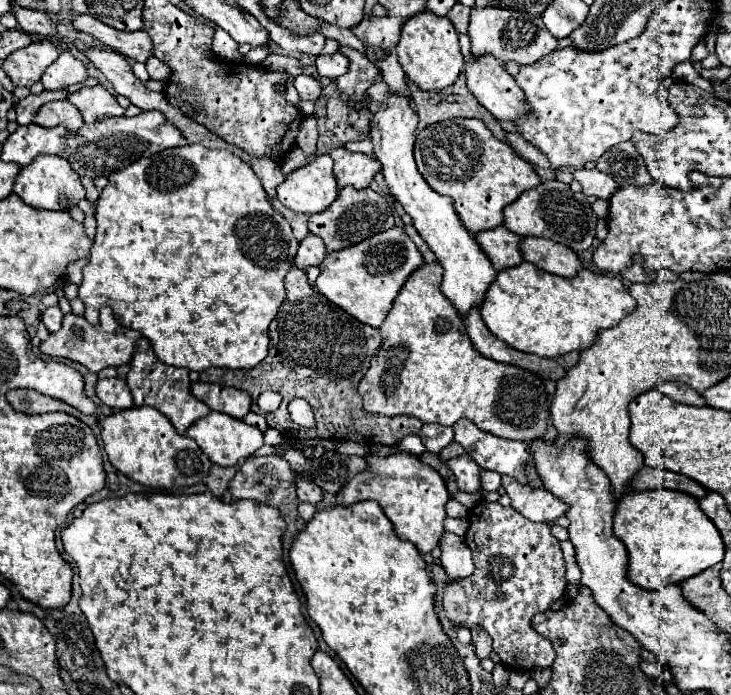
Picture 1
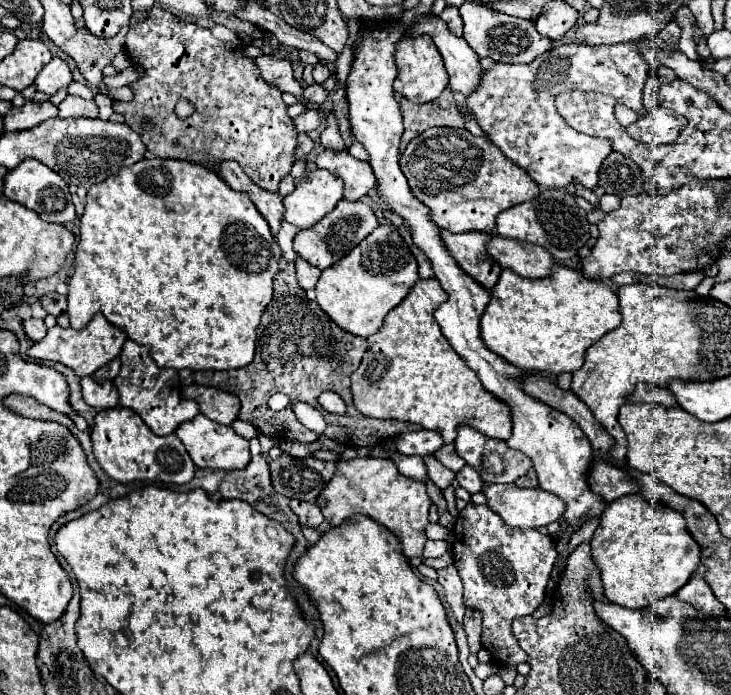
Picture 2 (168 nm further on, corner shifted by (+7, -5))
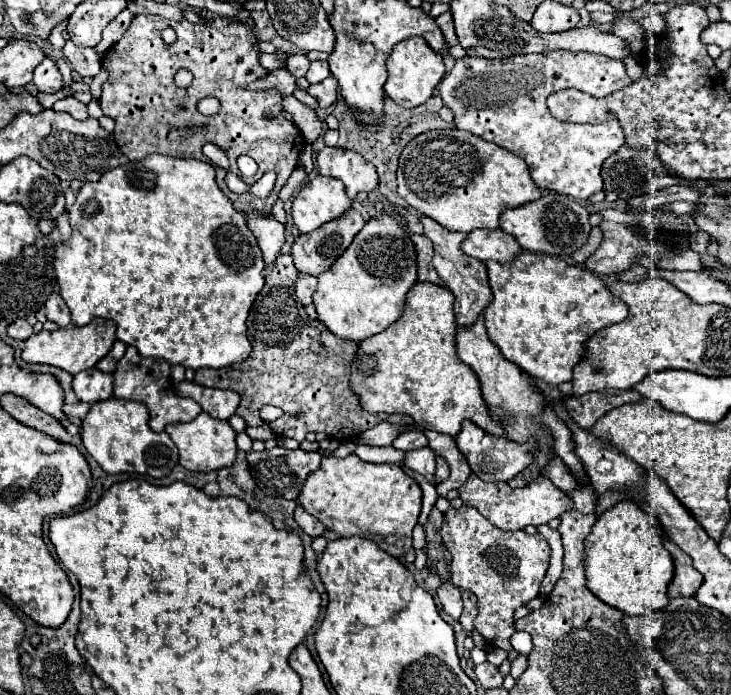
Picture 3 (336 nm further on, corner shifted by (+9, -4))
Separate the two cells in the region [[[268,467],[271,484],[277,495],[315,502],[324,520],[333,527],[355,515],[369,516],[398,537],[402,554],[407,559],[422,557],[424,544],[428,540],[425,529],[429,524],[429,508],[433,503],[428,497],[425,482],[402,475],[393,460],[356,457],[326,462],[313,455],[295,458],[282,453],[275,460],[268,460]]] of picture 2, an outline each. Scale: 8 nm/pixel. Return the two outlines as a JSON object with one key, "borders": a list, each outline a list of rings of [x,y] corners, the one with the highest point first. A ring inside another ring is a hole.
{"borders":[[[[285,453],[275,460],[268,460],[275,493],[306,502],[315,502],[315,497],[334,476],[336,464],[336,461],[326,462],[313,455],[295,458]]],[[[356,457],[338,461],[334,476],[315,497],[315,503],[331,526],[343,524],[355,515],[369,516],[398,537],[402,554],[407,559],[422,557],[424,544],[428,540],[425,529],[429,524],[429,508],[433,503],[428,497],[425,482],[402,475],[393,460]]]]}

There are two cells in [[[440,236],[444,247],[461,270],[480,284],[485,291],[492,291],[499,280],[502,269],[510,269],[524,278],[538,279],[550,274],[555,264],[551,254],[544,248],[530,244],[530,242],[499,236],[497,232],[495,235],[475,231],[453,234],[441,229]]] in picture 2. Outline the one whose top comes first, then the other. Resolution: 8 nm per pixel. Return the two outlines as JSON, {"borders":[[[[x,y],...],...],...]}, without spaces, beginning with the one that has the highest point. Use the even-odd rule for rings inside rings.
{"borders":[[[[441,229],[440,236],[444,247],[461,270],[485,291],[492,291],[503,268],[486,252],[491,235],[475,231],[453,234]]],[[[497,232],[486,244],[486,252],[501,268],[510,269],[524,278],[545,278],[555,264],[544,248],[499,236]]]]}

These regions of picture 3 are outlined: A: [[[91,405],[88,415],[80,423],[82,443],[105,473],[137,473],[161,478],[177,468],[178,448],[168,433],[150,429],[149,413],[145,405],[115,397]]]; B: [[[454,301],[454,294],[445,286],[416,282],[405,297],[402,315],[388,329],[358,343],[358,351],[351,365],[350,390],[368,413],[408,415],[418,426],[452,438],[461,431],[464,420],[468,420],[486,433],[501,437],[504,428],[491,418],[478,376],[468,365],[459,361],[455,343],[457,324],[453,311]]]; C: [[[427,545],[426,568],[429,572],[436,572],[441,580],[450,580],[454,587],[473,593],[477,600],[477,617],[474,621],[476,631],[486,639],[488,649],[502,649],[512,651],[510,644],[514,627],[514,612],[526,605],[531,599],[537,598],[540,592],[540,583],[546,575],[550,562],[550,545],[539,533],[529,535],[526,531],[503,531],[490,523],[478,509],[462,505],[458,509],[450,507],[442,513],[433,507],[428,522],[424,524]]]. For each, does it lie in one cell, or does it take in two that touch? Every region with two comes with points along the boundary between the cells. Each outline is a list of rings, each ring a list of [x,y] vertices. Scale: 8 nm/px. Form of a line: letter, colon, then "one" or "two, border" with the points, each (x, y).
A: one
B: one
C: two, border (443, 513), (444, 520), (441, 525), (440, 535), (441, 541), (450, 555), (449, 579)

